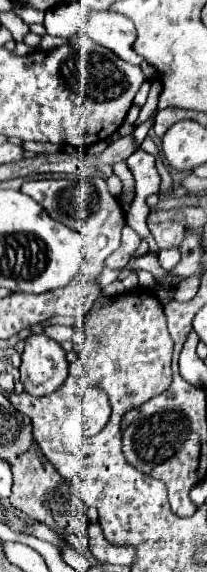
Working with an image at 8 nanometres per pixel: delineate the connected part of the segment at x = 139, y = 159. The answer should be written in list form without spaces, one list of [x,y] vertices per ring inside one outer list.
[[[135,151],[131,157],[125,159],[125,163],[135,179],[137,197],[133,203],[133,213],[139,215],[139,195],[161,195],[161,177],[155,169],[153,155],[145,151]]]

